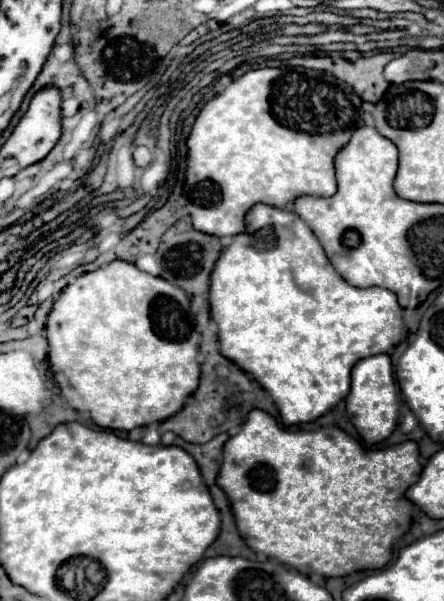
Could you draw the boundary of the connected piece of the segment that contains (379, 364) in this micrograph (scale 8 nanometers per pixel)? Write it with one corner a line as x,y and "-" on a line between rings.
375,354
375,356
363,358
353,366
351,390
345,398
345,404
347,404
347,414
353,422
353,426
357,428
357,432
361,434
361,438
365,440
365,444
369,444
369,446
379,444
393,432
393,428
397,424
399,402
397,402
393,366
391,366
391,358
387,354

